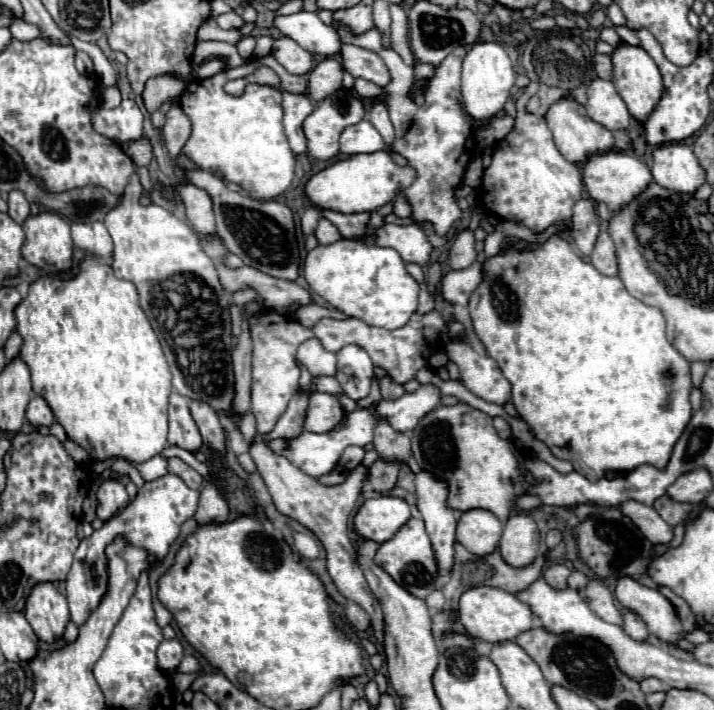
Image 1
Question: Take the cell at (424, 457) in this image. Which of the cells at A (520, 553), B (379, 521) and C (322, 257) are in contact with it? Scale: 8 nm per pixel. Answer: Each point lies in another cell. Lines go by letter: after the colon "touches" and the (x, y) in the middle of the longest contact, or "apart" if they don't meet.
A: touches (510, 514)
B: apart
C: apart

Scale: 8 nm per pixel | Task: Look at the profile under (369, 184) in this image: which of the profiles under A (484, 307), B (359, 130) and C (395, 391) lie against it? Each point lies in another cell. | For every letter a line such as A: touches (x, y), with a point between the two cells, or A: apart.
A: apart
B: touches (367, 152)
C: apart

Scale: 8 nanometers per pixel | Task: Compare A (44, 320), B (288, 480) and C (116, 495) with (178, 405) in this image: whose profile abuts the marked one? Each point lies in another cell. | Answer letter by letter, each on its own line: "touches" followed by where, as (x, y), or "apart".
A: touches (168, 418)
B: apart
C: apart

